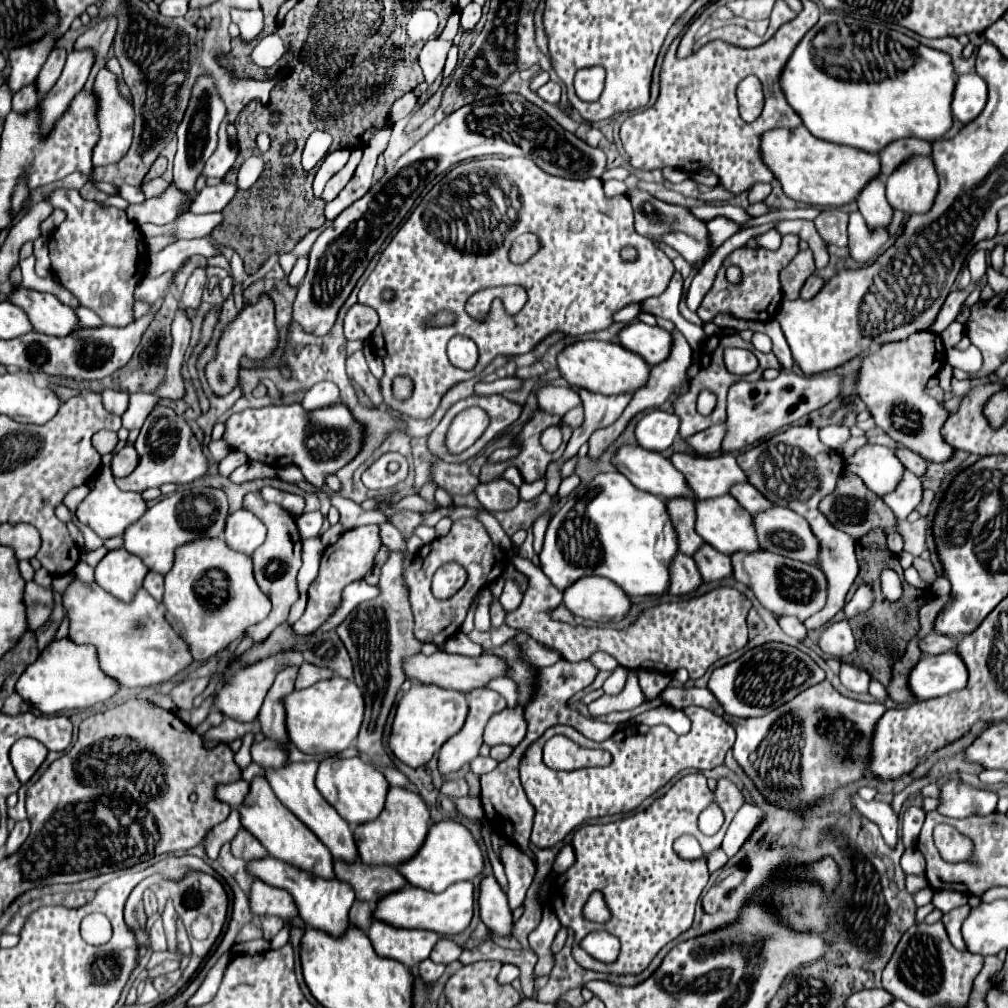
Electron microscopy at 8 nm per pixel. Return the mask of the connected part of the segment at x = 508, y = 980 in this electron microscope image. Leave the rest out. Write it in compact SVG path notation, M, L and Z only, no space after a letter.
M503 965L501 971L499 971L499 985L511 985L515 979L519 977L519 969L515 965Z

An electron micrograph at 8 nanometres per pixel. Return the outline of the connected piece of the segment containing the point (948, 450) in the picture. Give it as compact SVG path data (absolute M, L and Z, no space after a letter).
M931 331L913 333L907 341L883 345L879 351L863 357L859 367L859 381L855 385L857 397L867 405L875 425L891 439L915 451L923 459L943 463L951 457L953 447L947 445L939 433L947 411L927 395L925 385L945 363L945 347L939 335Z

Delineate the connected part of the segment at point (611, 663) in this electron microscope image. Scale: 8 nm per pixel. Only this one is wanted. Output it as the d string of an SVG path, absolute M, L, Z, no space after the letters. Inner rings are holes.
M595 653L595 655L591 657L591 661L595 663L597 669L601 669L601 671L609 671L609 673L611 673L613 669L619 667L619 663L617 663L611 655L605 655L605 653Z

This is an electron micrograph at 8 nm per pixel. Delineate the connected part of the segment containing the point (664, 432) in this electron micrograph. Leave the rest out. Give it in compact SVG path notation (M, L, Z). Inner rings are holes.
M663 409L641 415L635 425L635 439L641 447L649 451L665 451L673 445L679 435L679 419Z

